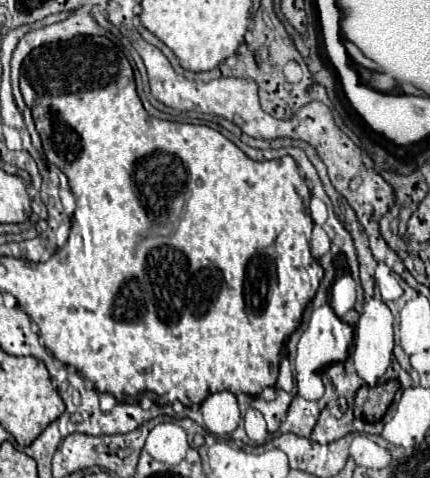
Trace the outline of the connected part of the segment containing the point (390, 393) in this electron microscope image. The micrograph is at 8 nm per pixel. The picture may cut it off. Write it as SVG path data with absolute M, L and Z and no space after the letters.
M389 380L377 386L361 386L355 396L355 416L363 422L379 422L393 402L395 392L399 390L397 380Z

